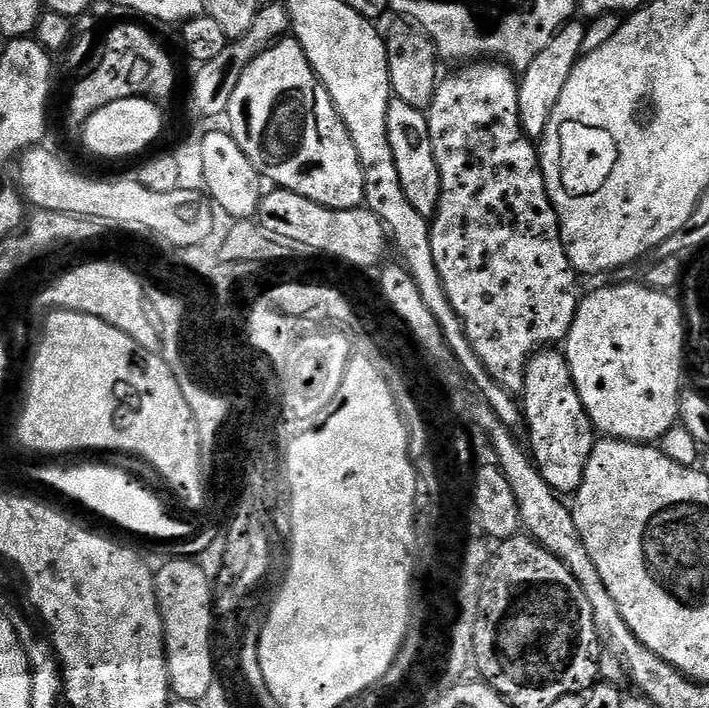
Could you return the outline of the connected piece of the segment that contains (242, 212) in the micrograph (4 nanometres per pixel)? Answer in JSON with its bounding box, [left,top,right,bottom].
[198,130,266,221]

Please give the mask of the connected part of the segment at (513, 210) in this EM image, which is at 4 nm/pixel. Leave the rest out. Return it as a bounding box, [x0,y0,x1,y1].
[426,62,578,394]

